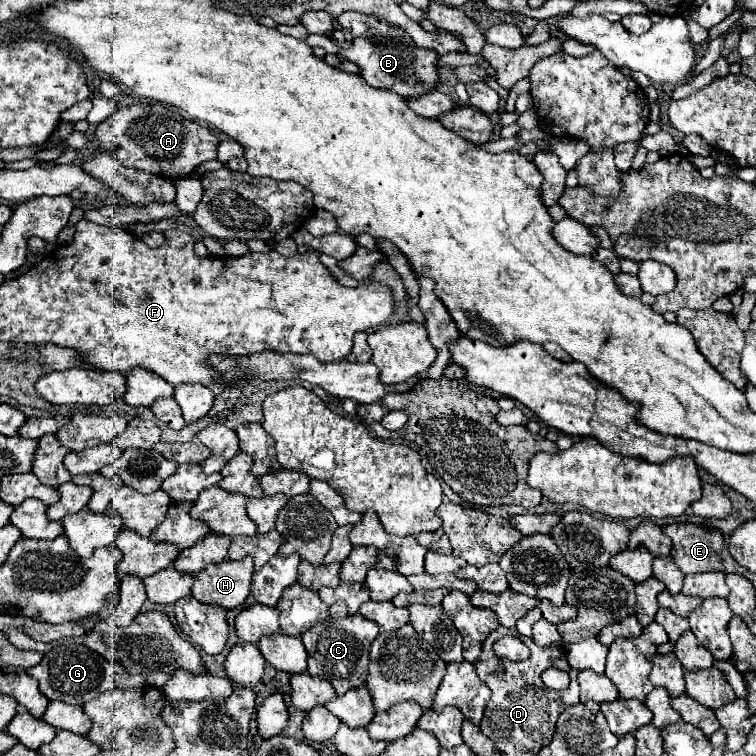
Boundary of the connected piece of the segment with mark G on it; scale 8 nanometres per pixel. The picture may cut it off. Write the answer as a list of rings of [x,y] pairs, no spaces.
[[[60,644],[54,646],[48,654],[44,654],[42,662],[28,670],[32,678],[40,682],[40,692],[48,700],[62,700],[68,704],[86,704],[102,692],[108,692],[116,686],[144,686],[144,676],[132,676],[118,662],[108,662],[108,658],[100,658],[94,650],[88,650],[84,644]]]

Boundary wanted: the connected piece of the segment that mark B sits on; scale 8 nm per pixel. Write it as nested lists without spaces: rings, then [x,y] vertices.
[[[346,12],[340,16],[342,28],[352,28],[352,46],[348,50],[340,50],[336,56],[340,60],[354,62],[360,66],[360,76],[374,88],[394,90],[402,98],[418,98],[420,94],[428,94],[438,88],[438,54],[434,50],[424,50],[408,38],[400,26],[392,26],[390,22],[380,22],[380,18],[362,16],[360,12]]]

